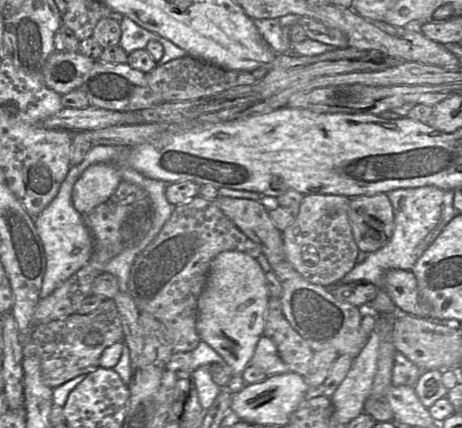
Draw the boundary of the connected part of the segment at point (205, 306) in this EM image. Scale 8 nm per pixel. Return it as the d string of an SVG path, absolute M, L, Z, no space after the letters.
M224 251L211 261L205 287L197 302L196 330L201 341L224 358L235 375L243 374L263 335L269 298L265 273L256 258L240 251Z

